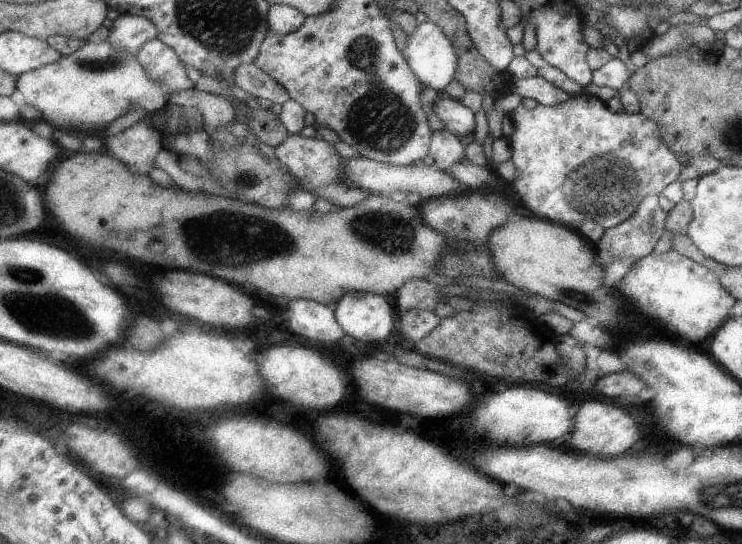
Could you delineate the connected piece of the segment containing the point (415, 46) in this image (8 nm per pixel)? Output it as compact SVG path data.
M430 21L419 24L417 30L406 37L407 48L402 52L409 66L422 84L440 94L453 80L458 66L451 42Z

